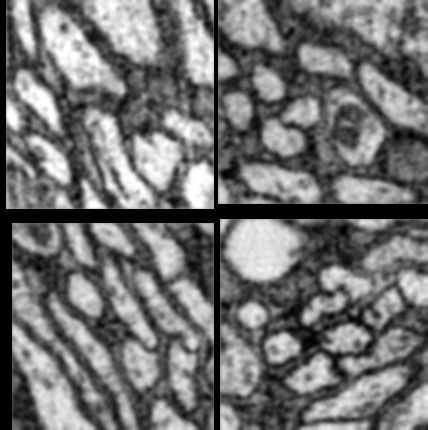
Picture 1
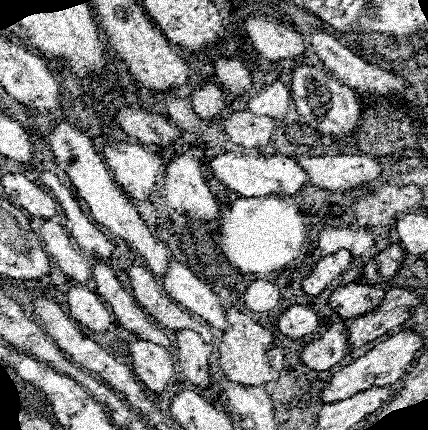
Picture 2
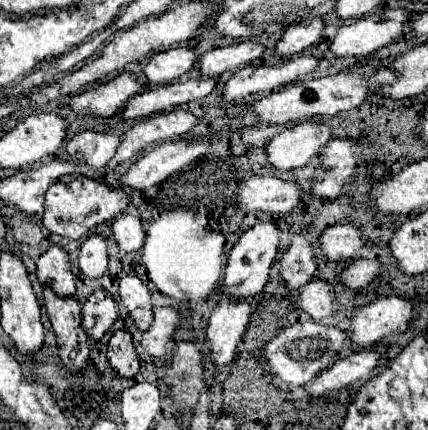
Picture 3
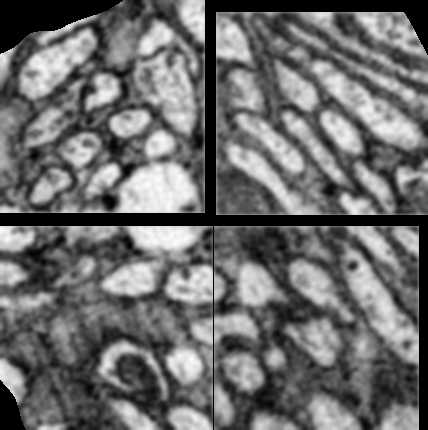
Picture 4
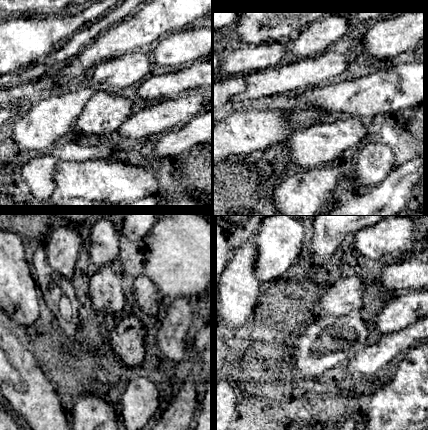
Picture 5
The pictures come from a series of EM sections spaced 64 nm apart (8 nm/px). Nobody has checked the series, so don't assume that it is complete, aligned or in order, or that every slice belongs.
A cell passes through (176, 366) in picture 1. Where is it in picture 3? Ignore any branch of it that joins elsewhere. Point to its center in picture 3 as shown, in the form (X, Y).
(91, 147)

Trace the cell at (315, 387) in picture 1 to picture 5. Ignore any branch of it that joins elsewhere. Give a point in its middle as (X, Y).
(63, 248)

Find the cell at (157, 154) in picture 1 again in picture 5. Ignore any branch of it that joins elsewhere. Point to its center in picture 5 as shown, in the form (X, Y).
(319, 144)

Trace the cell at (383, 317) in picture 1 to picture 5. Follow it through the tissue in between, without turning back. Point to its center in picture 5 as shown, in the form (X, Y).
(128, 339)

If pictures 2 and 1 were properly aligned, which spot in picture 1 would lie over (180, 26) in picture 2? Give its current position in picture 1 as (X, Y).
(226, 11)

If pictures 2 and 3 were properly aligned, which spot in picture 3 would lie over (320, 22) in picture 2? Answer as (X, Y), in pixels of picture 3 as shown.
(367, 373)

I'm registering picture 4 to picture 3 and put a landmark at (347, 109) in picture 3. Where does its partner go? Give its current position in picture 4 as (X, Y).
(355, 305)

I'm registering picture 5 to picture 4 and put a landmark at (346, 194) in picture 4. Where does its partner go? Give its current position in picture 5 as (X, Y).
(231, 94)

